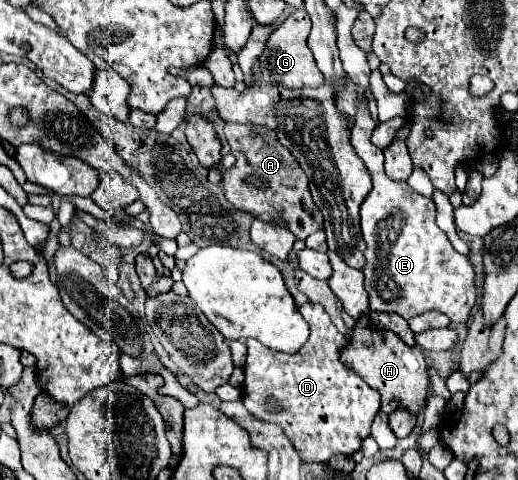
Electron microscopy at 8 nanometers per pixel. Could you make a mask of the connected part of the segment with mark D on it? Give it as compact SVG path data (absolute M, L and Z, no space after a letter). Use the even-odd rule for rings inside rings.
M306 302L300 306L300 314L310 324L310 336L306 344L294 354L284 354L272 348L264 348L264 344L254 338L246 340L248 354L244 364L246 380L244 380L242 402L256 418L280 424L302 460L320 460L322 464L326 464L332 454L350 456L360 450L362 440L370 436L370 424L380 410L380 394L372 390L364 380L360 380L360 376L346 370L346 366L340 362L340 348L346 344L346 336L342 336L336 330L326 310L320 304ZM272 400L280 406L280 410L270 410Z

